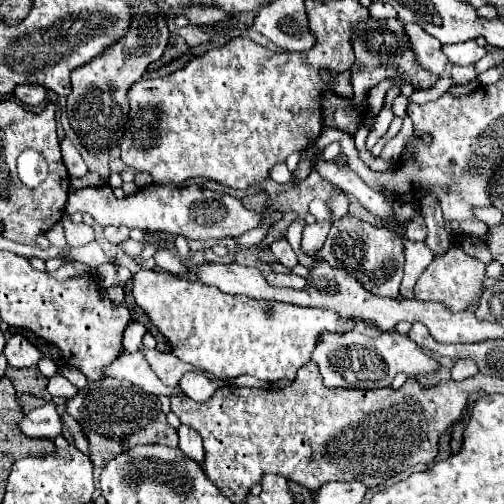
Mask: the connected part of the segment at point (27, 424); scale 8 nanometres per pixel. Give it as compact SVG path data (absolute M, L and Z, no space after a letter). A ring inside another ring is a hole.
M47 402L45 406L27 412L19 422L19 430L29 438L55 438L61 434L61 420L55 404Z

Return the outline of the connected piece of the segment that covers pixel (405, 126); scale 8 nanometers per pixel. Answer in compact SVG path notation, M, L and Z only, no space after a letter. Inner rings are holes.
M404 118L399 133L389 141L381 151L379 158L382 160L395 160L400 157L407 140L414 132L413 123L410 118Z

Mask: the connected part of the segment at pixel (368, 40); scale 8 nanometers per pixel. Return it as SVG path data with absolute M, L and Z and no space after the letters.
M387 18L387 20L373 20L357 24L353 28L353 50L355 50L355 62L351 68L351 86L353 86L353 108L363 108L365 114L369 110L369 92L375 88L381 80L395 80L397 86L413 84L417 90L429 90L439 80L437 74L429 72L427 68L421 68L413 56L413 48L409 48L409 38L405 36L405 28L399 18Z

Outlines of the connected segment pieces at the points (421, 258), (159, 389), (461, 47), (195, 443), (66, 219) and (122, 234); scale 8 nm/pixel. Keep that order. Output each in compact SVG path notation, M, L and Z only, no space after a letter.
M405 240L405 276L401 282L401 294L405 298L413 298L413 286L421 276L421 262L431 262L433 254L425 246L425 242L409 242Z
M143 348L137 352L123 352L107 370L107 376L113 378L121 378L121 380L129 380L137 386L141 386L143 390L147 390L149 394L155 396L171 396L173 390L177 388L169 388L165 384L161 384L161 380L155 376L155 372L149 368L145 356L143 356Z
M475 40L459 42L453 46L443 46L443 54L449 58L451 64L475 64L485 56L485 48L481 48Z
M181 424L181 428L179 428L179 450L181 450L187 458L195 460L199 466L203 464L203 456L205 456L203 440L201 440L201 436L199 436L193 428L183 426L183 424Z
M67 212L63 214L63 218L59 220L59 224L65 230L65 236L67 236L69 246L85 246L85 244L89 244L93 240L93 228L87 226L85 222L75 224Z
M105 226L103 234L105 234L105 238L107 238L111 244L121 244L123 240L129 238L129 230L123 228L123 226L121 226L121 228L117 228L117 226Z

